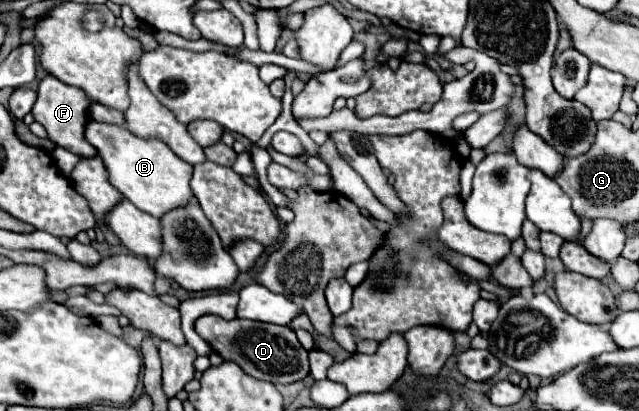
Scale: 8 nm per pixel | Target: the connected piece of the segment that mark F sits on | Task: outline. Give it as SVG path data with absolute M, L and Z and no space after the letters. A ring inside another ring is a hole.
M47 75L41 79L39 87L37 87L37 101L33 105L33 117L37 123L41 123L47 131L47 139L51 139L55 145L79 155L79 157L93 157L97 155L97 151L93 149L93 145L89 145L85 141L85 125L89 121L89 99L85 95L85 91L69 87L65 83L61 83L57 77Z

